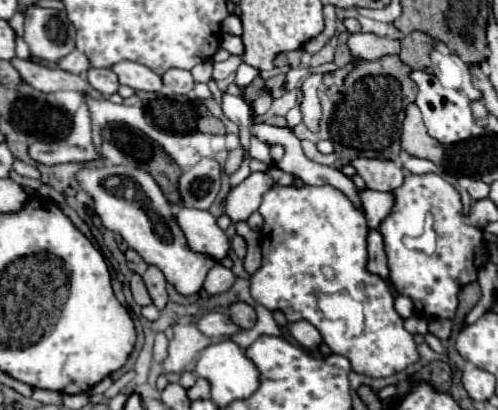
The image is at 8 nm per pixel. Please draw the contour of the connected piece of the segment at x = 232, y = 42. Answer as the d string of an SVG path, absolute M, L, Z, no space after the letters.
M223 33L223 37L221 37L221 47L223 47L223 49L227 49L229 53L235 53L235 55L243 53L243 43L241 43L241 37L231 35L231 33Z

